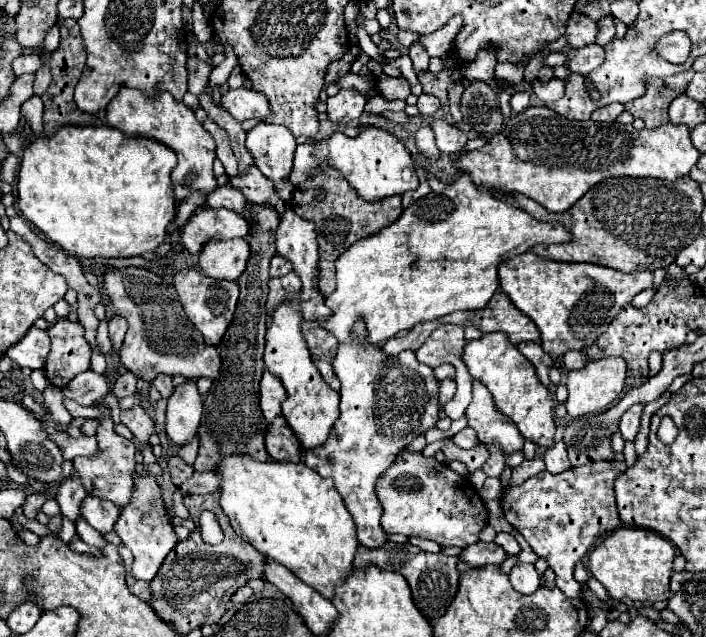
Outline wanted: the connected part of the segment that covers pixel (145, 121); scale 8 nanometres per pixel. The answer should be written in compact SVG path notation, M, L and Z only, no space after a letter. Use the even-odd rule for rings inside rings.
M122 85L118 95L110 101L106 109L106 123L110 127L124 131L126 135L152 137L176 151L178 165L172 171L172 185L178 203L192 191L204 191L204 193L214 191L216 187L216 179L212 173L212 163L216 159L214 139L196 119L194 111L186 107L182 101L176 101L168 91L156 91L154 97L148 97L140 89L130 89Z

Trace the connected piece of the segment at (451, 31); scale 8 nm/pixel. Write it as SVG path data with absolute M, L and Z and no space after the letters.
M452 17L436 33L418 37L418 43L422 43L422 47L428 51L430 57L442 57L448 51L448 47L452 45L452 39L456 37L456 31L460 31L460 23L462 23L460 17Z

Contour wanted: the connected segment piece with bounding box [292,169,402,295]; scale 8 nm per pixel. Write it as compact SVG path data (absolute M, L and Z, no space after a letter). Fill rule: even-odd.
M330 169L294 189L292 209L302 219L312 219L316 223L316 233L318 233L318 243L320 243L318 289L322 295L328 295L328 291L336 287L334 261L340 255L340 251L346 251L356 239L374 235L382 227L394 223L402 213L402 195L394 195L394 197L380 199L380 201L366 201L356 193L356 189L336 169Z

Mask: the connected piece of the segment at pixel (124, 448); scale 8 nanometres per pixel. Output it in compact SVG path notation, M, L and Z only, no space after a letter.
M100 417L100 427L98 427L98 443L100 443L100 455L96 459L88 459L88 457L76 457L74 459L74 467L80 475L80 481L86 489L88 495L94 495L98 499L108 499L118 507L128 505L128 501L132 499L132 491L134 491L134 475L136 475L136 445L124 437L120 437L114 431L114 423L112 417Z

